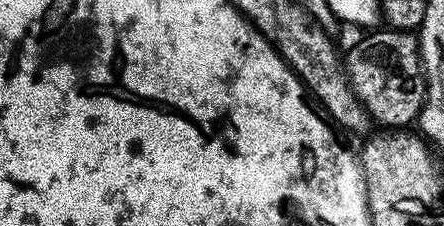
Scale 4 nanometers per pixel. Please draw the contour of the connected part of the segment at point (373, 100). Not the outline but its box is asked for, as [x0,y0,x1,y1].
[344,29,425,129]

